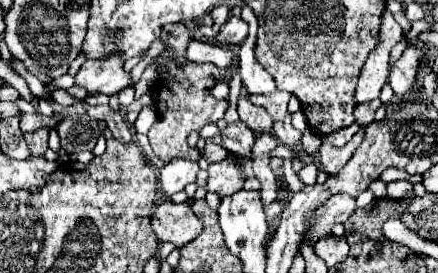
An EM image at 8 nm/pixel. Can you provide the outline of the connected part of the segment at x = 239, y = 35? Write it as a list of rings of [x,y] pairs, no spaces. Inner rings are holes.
[[[230,17],[222,29],[218,31],[218,37],[214,41],[222,43],[222,45],[240,45],[248,35],[248,23],[242,21],[240,17]]]

